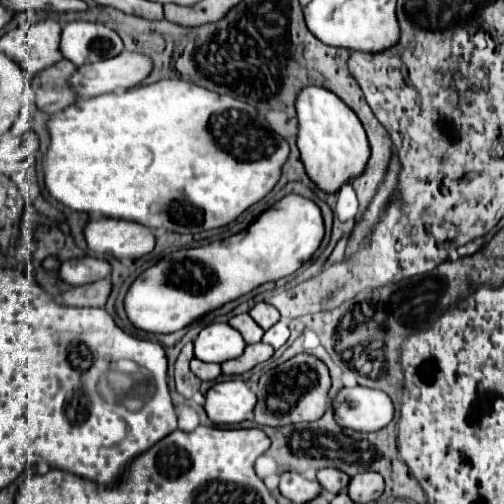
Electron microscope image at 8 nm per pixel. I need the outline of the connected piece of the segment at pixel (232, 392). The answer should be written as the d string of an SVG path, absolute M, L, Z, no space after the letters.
M241 379L215 383L205 395L205 411L217 425L235 425L253 417L255 393Z

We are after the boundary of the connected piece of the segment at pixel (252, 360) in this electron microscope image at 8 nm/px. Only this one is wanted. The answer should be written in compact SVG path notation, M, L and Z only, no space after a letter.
M265 343L247 345L241 357L231 359L231 361L225 361L221 367L223 367L223 373L225 375L241 375L241 373L251 371L255 365L267 361L271 355L273 355L273 347L269 347Z

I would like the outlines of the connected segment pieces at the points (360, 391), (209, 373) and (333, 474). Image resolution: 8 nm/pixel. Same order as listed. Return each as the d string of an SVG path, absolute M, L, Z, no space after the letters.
M369 387L341 389L333 401L335 421L353 431L373 433L391 423L395 407L387 393Z
M199 359L191 361L191 371L201 379L201 381L213 381L221 375L221 367L213 363L203 363Z
M321 469L317 473L317 481L329 495L337 495L349 485L349 475L345 475L343 471L337 471L337 469Z

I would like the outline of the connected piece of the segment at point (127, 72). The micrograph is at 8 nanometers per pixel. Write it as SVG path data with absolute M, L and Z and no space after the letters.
M123 51L117 57L77 67L69 85L79 97L117 93L143 83L153 71L153 59L143 53Z

